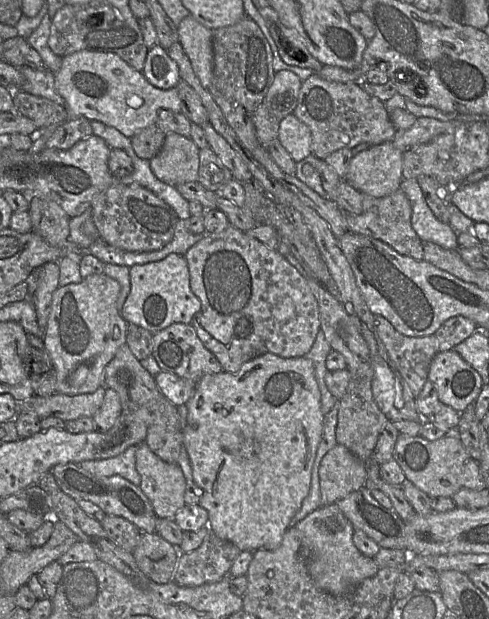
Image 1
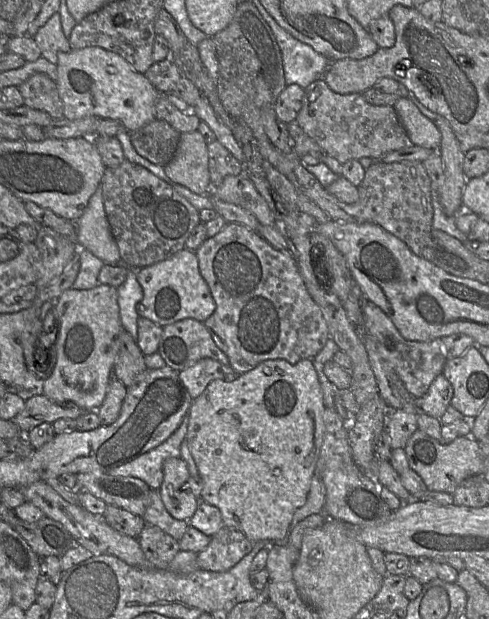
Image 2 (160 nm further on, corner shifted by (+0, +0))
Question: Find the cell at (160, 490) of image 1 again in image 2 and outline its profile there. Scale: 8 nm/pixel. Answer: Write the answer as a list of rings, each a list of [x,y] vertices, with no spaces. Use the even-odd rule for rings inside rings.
[[[181,457],[164,461],[163,482],[158,492],[167,512],[180,521],[189,521],[201,502],[187,491],[189,478],[187,463]]]

